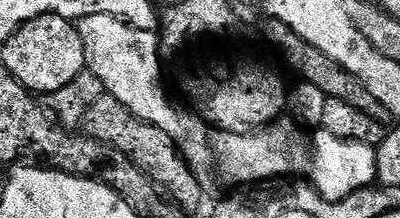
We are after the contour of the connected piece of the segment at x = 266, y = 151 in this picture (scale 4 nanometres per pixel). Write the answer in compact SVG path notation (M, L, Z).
M88 16L77 23L77 28L80 40L84 40L89 73L98 77L105 93L120 100L120 104L124 104L124 108L131 110L140 121L152 124L172 136L178 151L186 157L186 163L200 180L203 191L229 191L263 180L301 176L320 192L322 198L339 202L363 186L375 185L378 151L363 142L344 140L325 128L315 129L311 133L314 135L309 138L301 134L306 132L297 125L283 124L274 124L253 134L229 134L215 130L197 113L174 106L162 83L164 62L160 57L160 38L155 31L132 28L130 23L112 16Z

